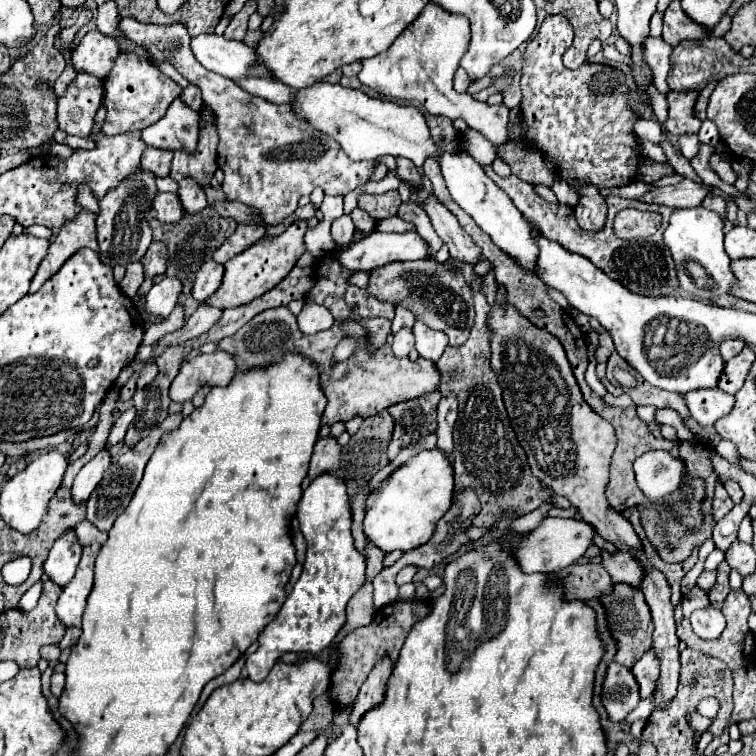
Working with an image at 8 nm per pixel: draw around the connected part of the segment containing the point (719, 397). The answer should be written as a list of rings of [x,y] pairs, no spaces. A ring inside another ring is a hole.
[[[704,388],[704,390],[696,390],[696,392],[688,392],[688,394],[684,394],[684,398],[690,408],[692,418],[700,426],[714,426],[716,420],[726,416],[734,406],[734,396],[728,396],[726,392],[722,392],[718,388],[714,388],[714,390]]]

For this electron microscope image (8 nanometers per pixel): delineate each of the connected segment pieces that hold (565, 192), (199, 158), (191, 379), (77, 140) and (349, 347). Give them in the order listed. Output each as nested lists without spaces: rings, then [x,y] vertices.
[[[554,176],[552,190],[554,190],[554,194],[558,196],[560,202],[564,202],[564,204],[568,204],[568,206],[572,206],[572,208],[578,204],[578,194],[576,194],[576,190],[572,190],[570,184],[568,184],[562,176]]]
[[[204,106],[200,110],[200,122],[202,122],[202,128],[198,132],[198,146],[194,152],[186,152],[186,150],[176,150],[174,152],[174,160],[172,160],[172,170],[170,170],[170,176],[174,180],[182,180],[182,178],[196,178],[204,188],[210,184],[210,178],[214,176],[216,172],[216,146],[218,146],[218,130],[216,130],[216,114],[212,108]]]
[[[224,350],[214,354],[200,354],[190,362],[184,362],[178,376],[170,386],[170,398],[174,402],[190,400],[202,382],[210,386],[226,386],[236,374],[236,360]]]
[[[68,135],[63,142],[64,145],[71,147],[73,150],[85,149],[91,150],[95,148],[95,142],[91,140],[91,137],[77,137]]]
[[[346,336],[346,338],[336,346],[336,350],[334,350],[334,362],[342,362],[345,361],[346,358],[350,358],[352,352],[356,350],[356,346],[358,346],[358,340],[352,338],[352,336]]]

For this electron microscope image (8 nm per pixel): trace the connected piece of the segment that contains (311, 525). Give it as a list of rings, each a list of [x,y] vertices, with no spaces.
[[[322,474],[310,482],[298,502],[296,518],[300,530],[308,542],[306,562],[300,580],[294,584],[292,594],[284,606],[258,636],[258,650],[246,658],[246,670],[250,680],[262,682],[274,662],[284,652],[308,652],[318,654],[328,648],[346,622],[346,604],[356,590],[366,582],[366,558],[358,552],[352,538],[352,512],[346,492],[346,484],[332,476]]]

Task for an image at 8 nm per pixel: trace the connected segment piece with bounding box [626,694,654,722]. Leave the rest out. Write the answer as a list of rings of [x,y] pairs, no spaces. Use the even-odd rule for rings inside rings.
[[[654,694],[644,698],[636,710],[630,712],[630,716],[626,718],[626,722],[634,722],[634,720],[648,720],[650,718],[650,712],[652,712],[652,704],[654,704]]]

